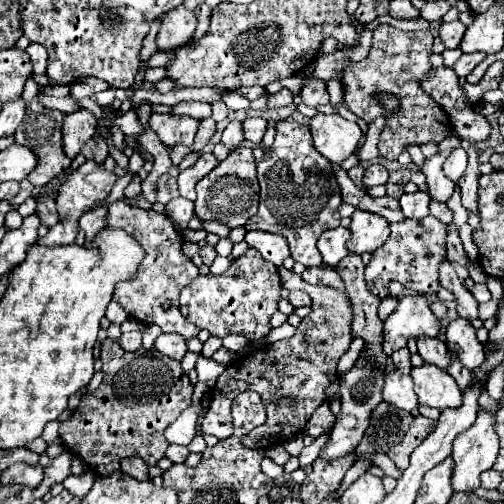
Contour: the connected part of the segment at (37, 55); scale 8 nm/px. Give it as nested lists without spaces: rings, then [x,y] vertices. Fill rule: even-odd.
[[[29,44],[25,50],[33,64],[33,74],[45,74],[47,72],[47,50],[41,44]]]

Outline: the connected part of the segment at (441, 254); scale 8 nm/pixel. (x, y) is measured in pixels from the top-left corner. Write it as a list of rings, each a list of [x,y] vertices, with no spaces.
[[[431,214],[421,220],[407,218],[401,222],[393,222],[389,240],[381,248],[377,248],[377,252],[373,252],[373,258],[365,268],[365,280],[371,294],[375,294],[377,298],[385,298],[391,280],[401,282],[407,290],[415,294],[439,292],[439,266],[447,256],[447,234],[447,224],[439,222]]]

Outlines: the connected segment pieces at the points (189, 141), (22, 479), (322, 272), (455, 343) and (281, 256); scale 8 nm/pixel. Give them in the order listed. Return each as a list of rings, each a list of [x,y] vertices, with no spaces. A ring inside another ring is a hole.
[[[151,114],[149,124],[167,148],[179,144],[193,146],[195,130],[199,128],[199,120],[191,116],[177,116],[177,114]]]
[[[13,464],[1,476],[1,484],[21,484],[29,488],[37,488],[41,480],[43,480],[43,468],[27,464]]]
[[[305,268],[301,278],[307,284],[319,284],[319,286],[331,286],[339,292],[345,292],[345,284],[341,276],[335,272],[335,268]]]
[[[457,316],[455,320],[449,322],[447,330],[445,330],[445,344],[451,350],[451,354],[455,354],[455,358],[469,370],[479,368],[485,362],[485,352],[483,346],[477,342],[475,338],[475,328],[471,326],[471,322],[467,318]]]
[[[253,230],[253,232],[247,232],[245,234],[245,242],[259,250],[259,254],[273,262],[275,266],[281,266],[283,260],[289,256],[289,246],[287,246],[287,240],[283,236],[277,236],[277,234],[271,234],[271,232],[263,232],[263,230]]]

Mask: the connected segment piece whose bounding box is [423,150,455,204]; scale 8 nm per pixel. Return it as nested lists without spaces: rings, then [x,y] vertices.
[[[449,150],[435,154],[433,158],[425,160],[425,166],[423,166],[423,174],[427,176],[429,196],[431,196],[431,200],[441,202],[441,204],[447,204],[449,198],[453,196],[453,192],[455,192],[455,182],[451,182],[443,174],[443,168],[441,168],[441,164],[445,162],[445,156],[449,156]]]

